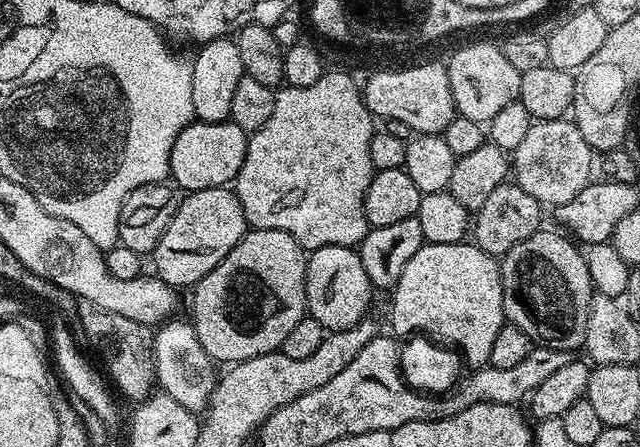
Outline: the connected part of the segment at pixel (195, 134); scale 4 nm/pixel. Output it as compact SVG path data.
M230 120L225 122L191 121L179 133L171 149L170 177L173 182L175 178L174 185L180 191L183 189L183 192L218 186L230 187L241 172L241 164L245 164L248 137L244 130L237 128L237 124L233 124Z

